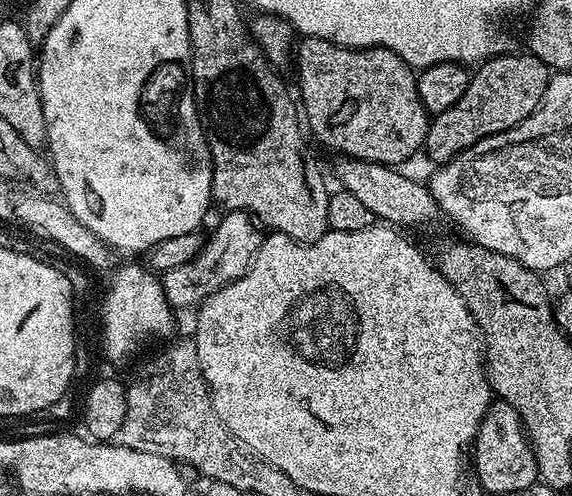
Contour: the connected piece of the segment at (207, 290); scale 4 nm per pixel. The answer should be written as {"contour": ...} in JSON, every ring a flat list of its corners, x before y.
{"contour":[[240,209,227,211,215,225,215,230,204,240,203,249,184,266,164,272,161,280,167,301,176,310,191,309,202,305,206,297,212,297,221,287,241,279,257,255,265,236,264,230,252,213]]}

